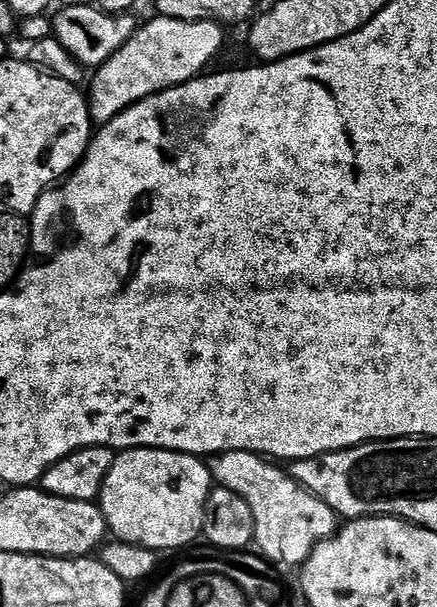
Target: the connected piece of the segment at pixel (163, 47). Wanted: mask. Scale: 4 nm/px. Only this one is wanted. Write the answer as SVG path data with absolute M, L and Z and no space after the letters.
M155 16L153 20L147 25L145 23L139 24L132 39L128 39L128 43L124 43L124 47L120 47L120 51L116 51L116 55L112 55L112 59L108 59L103 65L97 66L95 73L98 74L95 77L93 74L88 85L90 115L95 122L108 122L128 107L132 107L152 95L203 76L211 68L209 65L213 63L214 56L221 51L222 44L226 41L225 35L222 34L225 33L223 26L211 21L181 21L180 19L168 19L160 16Z

